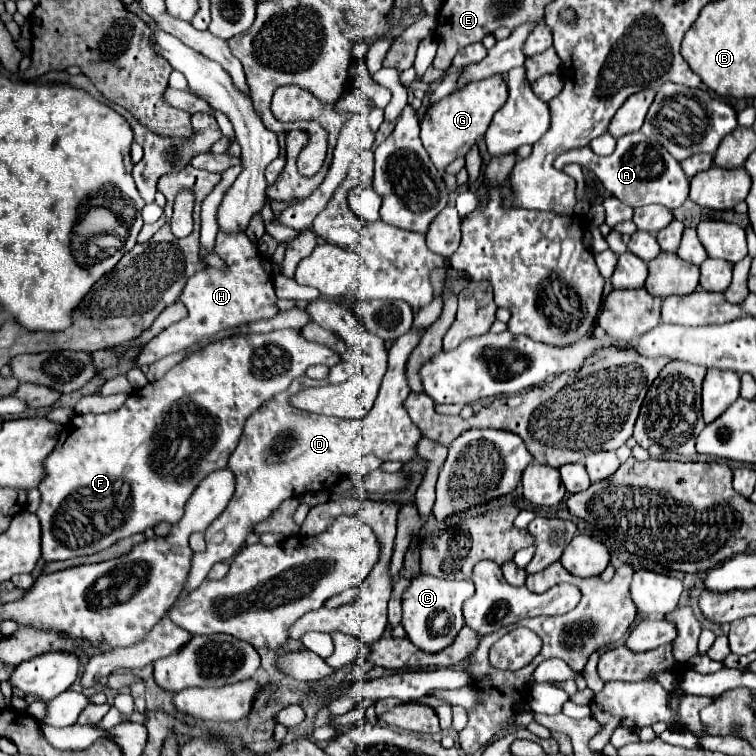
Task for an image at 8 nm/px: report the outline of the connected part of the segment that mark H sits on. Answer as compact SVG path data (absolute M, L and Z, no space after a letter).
M219 233L217 243L215 243L215 253L229 267L225 271L205 267L187 281L187 285L179 297L179 301L187 309L187 317L169 325L167 329L163 329L155 339L151 339L141 349L141 353L137 357L137 367L133 367L127 373L127 379L133 385L133 389L141 389L147 385L147 377L139 369L141 365L151 365L151 363L163 359L165 355L177 353L177 351L193 345L195 341L199 341L205 335L213 335L217 331L231 329L231 327L237 327L243 323L267 319L267 317L273 317L277 313L277 307L275 307L277 297L275 297L273 283L259 263L261 253L257 251L257 247L253 247L253 243L247 239L245 233L237 233L237 235Z

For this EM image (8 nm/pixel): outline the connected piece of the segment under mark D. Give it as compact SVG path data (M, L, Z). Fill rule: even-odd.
M409 331L393 343L393 347L389 349L387 373L383 377L377 401L371 413L362 419L346 420L313 415L291 407L287 403L289 395L299 393L307 387L321 385L321 381L313 381L307 375L295 379L285 393L271 397L265 405L261 405L261 409L249 415L241 441L229 457L229 465L237 477L237 491L227 509L209 525L209 529L205 529L207 549L203 553L193 553L191 571L183 589L185 593L191 593L203 583L213 563L229 561L245 545L245 539L251 533L251 525L269 517L285 499L325 491L333 483L337 483L351 469L353 455L371 454L383 462L403 463L415 457L415 445L421 439L421 431L409 419L403 401L411 391L405 377L405 363L409 359L409 353L417 347L419 339L421 333Z

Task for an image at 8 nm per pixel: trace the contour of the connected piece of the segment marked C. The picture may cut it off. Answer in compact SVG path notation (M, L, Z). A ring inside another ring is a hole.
M413 575L411 585L403 593L403 627L419 649L427 653L437 653L445 649L449 643L453 643L459 629L465 625L461 607L463 603L475 593L475 585L471 581L455 581L455 579L441 579L433 575ZM435 619L447 619L445 627L437 627L435 631Z

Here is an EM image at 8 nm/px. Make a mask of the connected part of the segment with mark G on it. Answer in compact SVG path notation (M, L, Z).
M497 75L487 77L485 81L473 81L473 85L465 85L461 93L447 95L429 107L425 119L421 121L421 141L439 171L443 171L457 157L465 157L467 151L485 135L493 115L503 107L505 97L507 85L503 75Z

